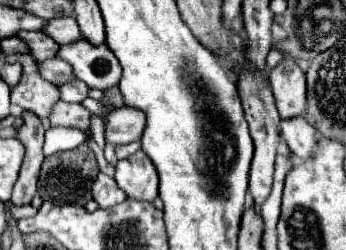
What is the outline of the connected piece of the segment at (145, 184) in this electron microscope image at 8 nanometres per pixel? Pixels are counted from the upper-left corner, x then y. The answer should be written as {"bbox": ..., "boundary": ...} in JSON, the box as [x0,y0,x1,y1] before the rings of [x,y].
{"bbox":[116,151,158,203],"boundary":[[[144,151],[118,161],[116,183],[130,199],[152,203],[158,197],[158,173]]]}

